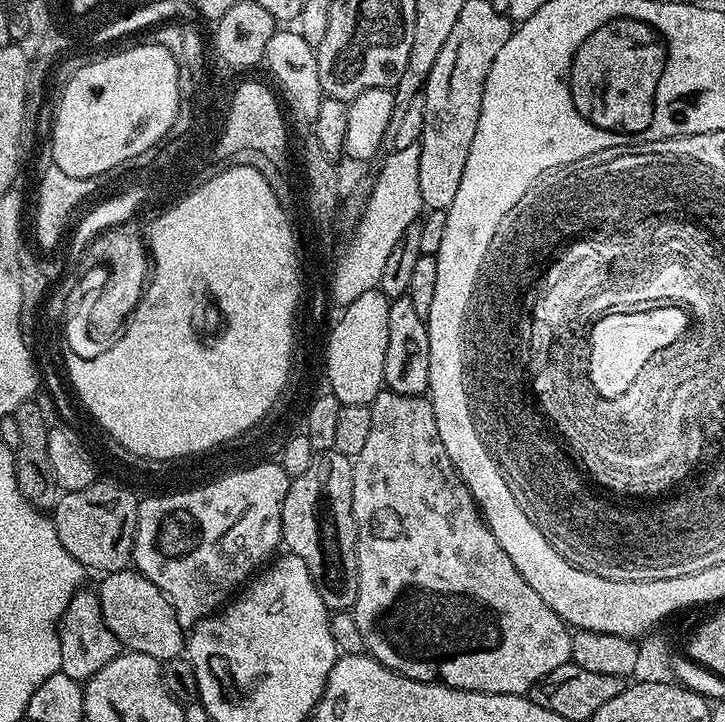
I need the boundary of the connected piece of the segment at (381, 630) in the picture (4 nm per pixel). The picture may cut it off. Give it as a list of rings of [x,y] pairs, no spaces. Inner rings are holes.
[[[387,390],[372,399],[370,405],[370,434],[366,438],[366,446],[362,446],[362,454],[354,458],[352,473],[354,474],[354,494],[352,495],[352,513],[356,523],[356,561],[358,562],[358,598],[356,605],[350,609],[352,617],[358,622],[358,631],[362,633],[367,655],[374,657],[379,664],[402,674],[411,680],[421,680],[427,684],[437,682],[471,692],[489,692],[490,694],[514,694],[522,696],[531,693],[534,685],[550,670],[558,670],[558,666],[569,663],[572,659],[572,632],[569,625],[557,612],[538,595],[538,590],[518,574],[514,562],[506,558],[506,550],[498,546],[494,534],[488,529],[480,509],[476,507],[474,498],[462,482],[454,462],[446,454],[446,446],[442,446],[442,438],[438,438],[438,426],[434,422],[432,401],[424,396],[407,396],[394,394]]]

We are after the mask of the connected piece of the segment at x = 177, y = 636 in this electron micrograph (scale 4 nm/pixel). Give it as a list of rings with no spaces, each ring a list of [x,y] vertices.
[[[125,570],[110,572],[103,577],[98,587],[102,618],[127,651],[150,654],[150,658],[161,662],[180,656],[186,648],[186,632],[180,627],[172,609],[172,603],[165,598],[162,590],[154,586],[141,572]]]

